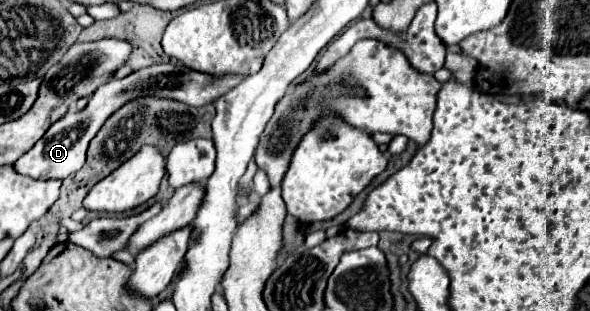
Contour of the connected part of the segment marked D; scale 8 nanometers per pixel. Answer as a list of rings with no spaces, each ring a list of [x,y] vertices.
[[[174,63],[150,65],[144,69],[132,71],[124,79],[112,79],[112,81],[100,85],[100,89],[96,89],[90,103],[82,111],[68,111],[62,119],[52,123],[52,127],[44,133],[44,137],[16,161],[16,169],[34,179],[42,179],[42,177],[66,179],[68,175],[72,175],[74,171],[78,171],[84,165],[88,143],[92,141],[92,137],[96,137],[96,133],[100,131],[104,121],[112,113],[116,113],[116,109],[124,107],[128,101],[142,97],[142,95],[150,95],[150,97],[160,97],[160,99],[182,101],[192,107],[204,107],[204,105],[212,103],[216,97],[222,97],[224,93],[228,93],[228,89],[234,89],[242,79],[244,77],[236,77],[236,75],[212,77],[212,75],[206,75],[206,73],[200,73],[194,69],[186,69],[184,65],[174,65]]]

